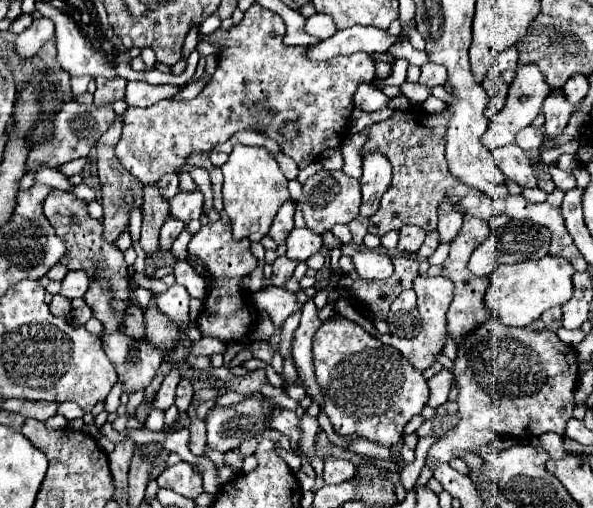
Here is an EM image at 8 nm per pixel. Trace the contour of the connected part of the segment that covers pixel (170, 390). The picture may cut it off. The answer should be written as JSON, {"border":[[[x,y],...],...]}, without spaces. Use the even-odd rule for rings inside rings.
{"border":[[[171,369],[171,371],[165,375],[165,379],[163,379],[163,383],[161,383],[161,389],[157,391],[157,397],[155,397],[155,403],[153,403],[157,409],[167,411],[167,409],[173,405],[173,401],[175,401],[175,387],[177,387],[179,379],[181,379],[179,369]]]}

